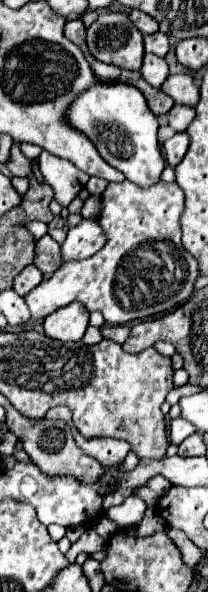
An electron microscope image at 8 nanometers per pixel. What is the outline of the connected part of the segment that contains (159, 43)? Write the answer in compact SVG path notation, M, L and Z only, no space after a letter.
M160 31L152 33L152 35L146 35L144 45L146 45L148 53L160 55L160 57L164 57L168 53L168 37L164 33L160 33Z

